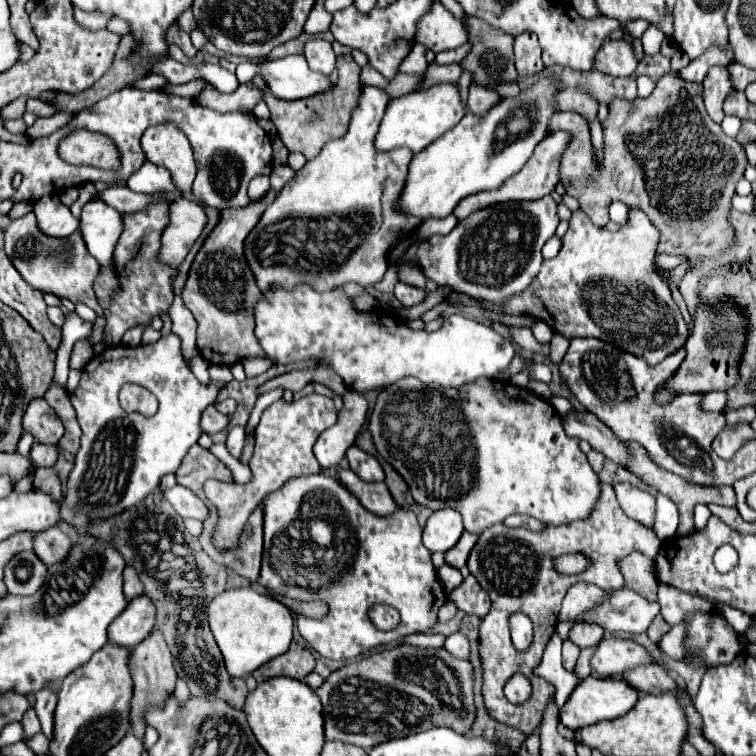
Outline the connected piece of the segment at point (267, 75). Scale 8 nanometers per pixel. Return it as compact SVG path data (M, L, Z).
M288 55L270 63L240 63L236 77L240 83L248 83L254 75L262 75L270 93L280 99L304 99L316 93L332 89L330 77L308 69L302 55Z

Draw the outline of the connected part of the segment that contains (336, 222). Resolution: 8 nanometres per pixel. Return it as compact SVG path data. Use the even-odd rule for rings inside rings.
M362 88L360 105L352 113L348 133L340 139L328 141L318 157L296 171L294 179L284 185L276 199L266 207L260 223L246 237L244 255L262 293L274 283L282 285L284 289L292 289L298 283L310 283L318 291L328 291L350 281L364 287L378 283L388 269L386 255L390 243L396 239L396 233L412 233L420 225L416 217L400 217L400 213L392 209L404 187L408 163L412 159L410 149L392 149L388 153L378 153L374 149L374 135L382 121L388 99L390 97L382 89L372 89L369 95L369 90Z

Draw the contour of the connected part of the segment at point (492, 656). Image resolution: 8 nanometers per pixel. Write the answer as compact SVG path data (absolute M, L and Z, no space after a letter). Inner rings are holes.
M602 483L602 493L596 503L596 509L588 517L588 521L574 521L572 525L558 525L546 527L542 533L532 533L528 529L510 529L502 523L488 527L478 543L474 545L468 557L470 573L480 581L486 593L492 599L490 613L480 623L480 657L484 659L484 703L488 713L510 725L520 729L526 735L540 725L542 711L546 701L554 695L554 685L548 683L544 677L538 677L534 669L538 667L544 647L550 641L554 627L558 623L560 603L574 583L594 583L600 589L620 589L624 587L622 573L618 571L616 563L626 557L628 553L640 551L650 559L656 559L662 541L652 533L650 527L640 525L638 521L630 519L618 505L616 493L612 485ZM582 551L592 559L592 565L578 573L562 577L552 569L552 557ZM516 611L524 611L534 623L534 641L526 651L518 651L510 639L510 615ZM524 673L532 681L532 695L524 705L512 705L502 693L504 683L514 675Z

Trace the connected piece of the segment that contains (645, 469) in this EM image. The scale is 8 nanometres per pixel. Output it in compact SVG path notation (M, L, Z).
M628 443L628 447L632 449L632 461L628 463L628 471L632 471L634 475L638 475L646 485L654 487L658 493L670 497L678 511L680 511L680 529L678 535L686 535L686 533L694 533L694 507L698 503L718 503L718 505L726 505L726 507L736 507L736 493L732 487L704 487L704 485L692 485L688 481L684 481L682 477L676 477L674 473L668 473L664 469L660 469L658 465L654 465L646 451L640 445Z

